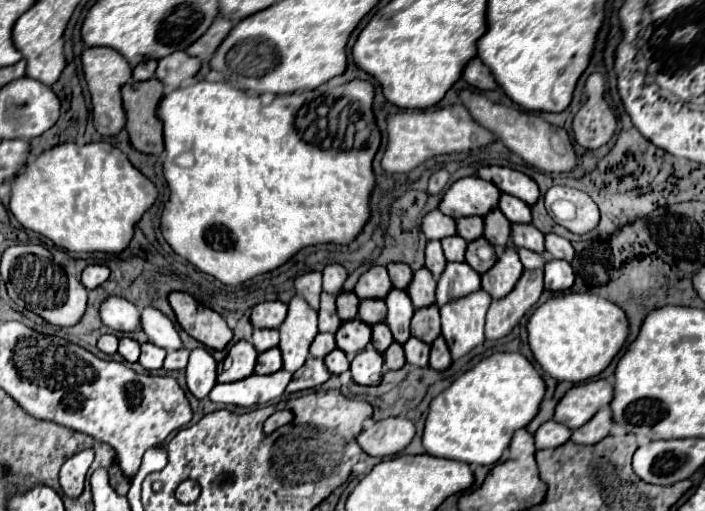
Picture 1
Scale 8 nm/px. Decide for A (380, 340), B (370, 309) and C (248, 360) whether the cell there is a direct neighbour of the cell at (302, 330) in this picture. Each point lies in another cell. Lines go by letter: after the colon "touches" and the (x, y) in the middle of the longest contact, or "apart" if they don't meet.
A: apart
B: apart
C: apart

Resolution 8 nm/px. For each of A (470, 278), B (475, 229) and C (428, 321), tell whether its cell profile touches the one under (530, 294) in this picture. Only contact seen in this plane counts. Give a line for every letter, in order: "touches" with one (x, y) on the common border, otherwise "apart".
A: apart
B: apart
C: apart

